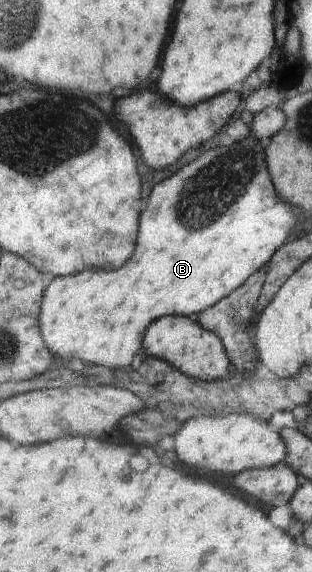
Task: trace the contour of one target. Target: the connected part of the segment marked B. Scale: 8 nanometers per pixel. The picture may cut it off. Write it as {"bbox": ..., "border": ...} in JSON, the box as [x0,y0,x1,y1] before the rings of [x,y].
{"bbox":[41,133,295,369],"border":[[[253,133],[247,134],[243,141],[232,143],[228,147],[212,147],[211,149],[201,151],[197,155],[197,160],[187,164],[183,170],[179,170],[175,176],[171,176],[169,180],[161,182],[155,186],[149,208],[145,210],[145,214],[141,216],[141,234],[139,234],[139,242],[137,242],[137,250],[133,254],[133,258],[121,268],[121,270],[87,270],[83,274],[77,276],[69,276],[69,278],[55,277],[50,279],[50,285],[45,290],[44,301],[41,302],[41,334],[44,335],[45,344],[49,346],[49,350],[53,354],[57,354],[59,361],[65,365],[69,358],[73,356],[81,358],[86,364],[102,365],[111,369],[125,369],[133,364],[135,356],[143,355],[145,330],[153,325],[155,320],[166,318],[167,316],[183,316],[197,318],[205,310],[217,305],[223,298],[233,294],[233,290],[244,285],[249,277],[257,271],[268,265],[271,254],[285,242],[291,226],[295,224],[295,216],[291,212],[291,208],[281,202],[269,182],[267,176],[267,164],[265,159],[266,143],[257,140]]]}

